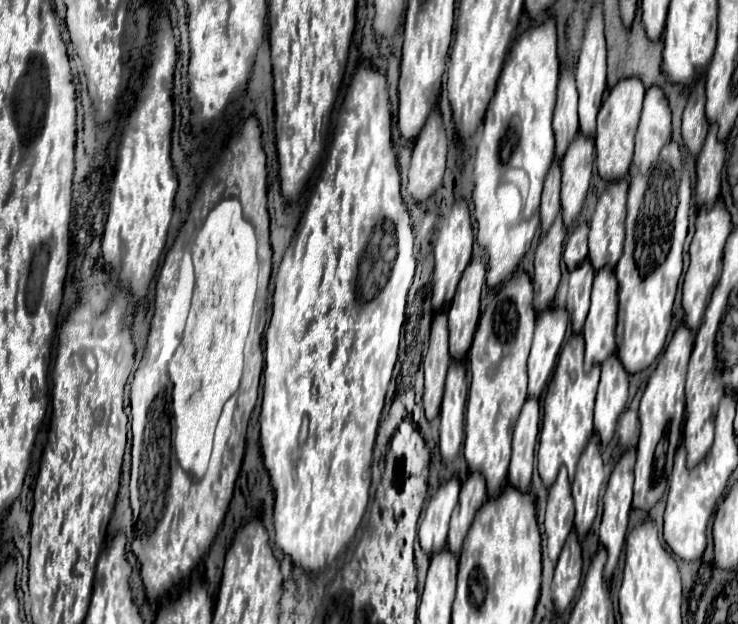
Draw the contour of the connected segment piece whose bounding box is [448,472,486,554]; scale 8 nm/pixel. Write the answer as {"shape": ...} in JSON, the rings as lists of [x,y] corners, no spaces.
{"shape":[[[474,472],[462,484],[460,500],[452,514],[452,524],[450,524],[450,534],[448,534],[448,550],[450,552],[460,554],[464,538],[470,530],[470,524],[484,502],[486,502],[486,482],[480,474]]]}

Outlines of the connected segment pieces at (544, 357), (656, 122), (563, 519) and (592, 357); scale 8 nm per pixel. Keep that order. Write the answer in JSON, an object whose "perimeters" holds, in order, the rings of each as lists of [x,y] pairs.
{"perimeters":[[[[550,308],[536,320],[532,352],[528,358],[528,396],[534,400],[540,398],[554,374],[566,328],[568,312],[562,308]]],[[[652,86],[644,98],[644,110],[636,134],[634,166],[646,174],[660,156],[660,150],[670,142],[670,108],[664,92]]],[[[560,470],[558,480],[550,488],[548,508],[546,508],[546,536],[548,536],[548,556],[552,562],[558,560],[562,546],[574,528],[574,502],[570,496],[570,480],[566,470]]],[[[604,266],[596,272],[592,288],[592,306],[582,332],[586,340],[586,368],[592,368],[594,364],[602,366],[602,362],[616,352],[616,306],[618,284],[614,272],[608,266]]]]}

